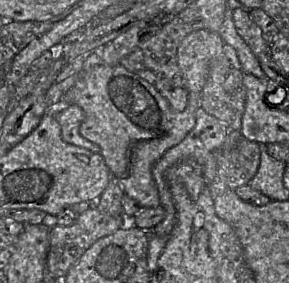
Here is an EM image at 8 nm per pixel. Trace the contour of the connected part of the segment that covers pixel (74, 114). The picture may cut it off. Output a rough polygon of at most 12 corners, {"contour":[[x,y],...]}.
{"contour":[[63,102],[55,109],[62,139],[99,153],[98,145],[80,134],[85,112]]}

